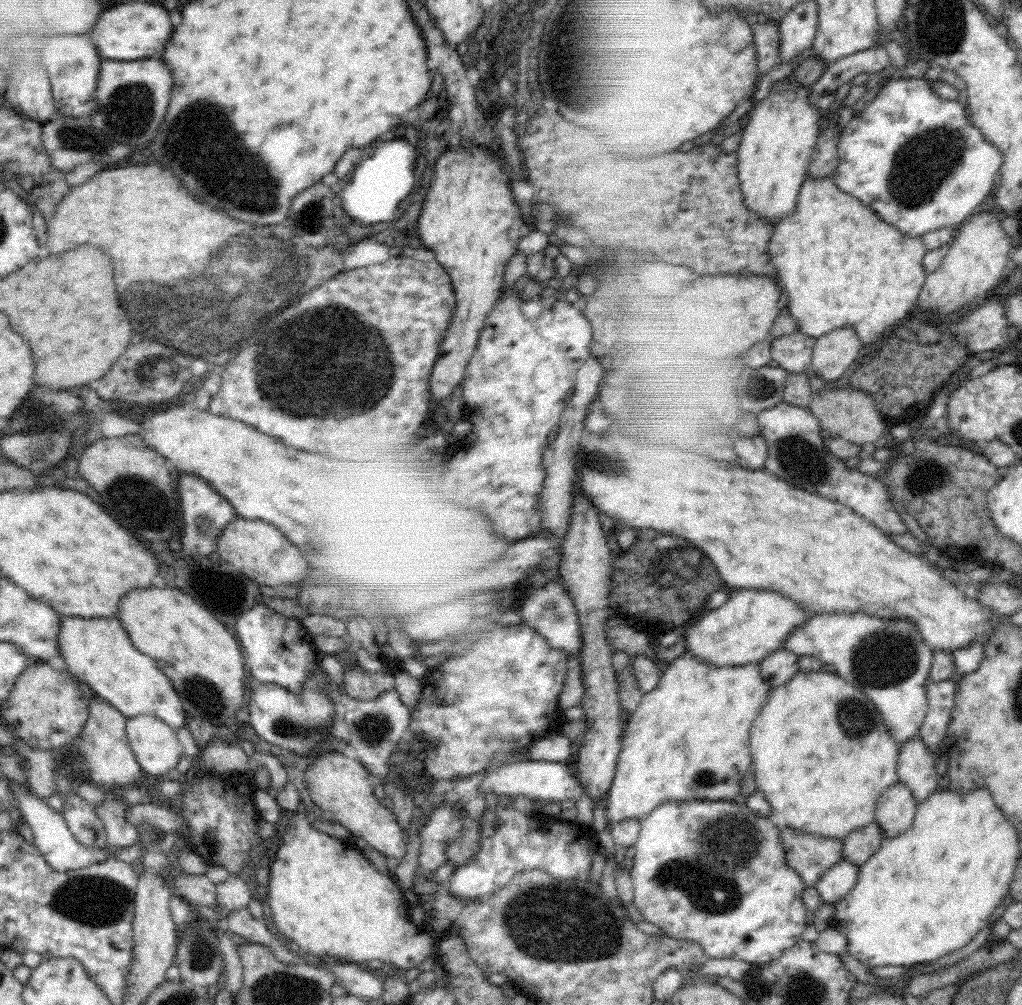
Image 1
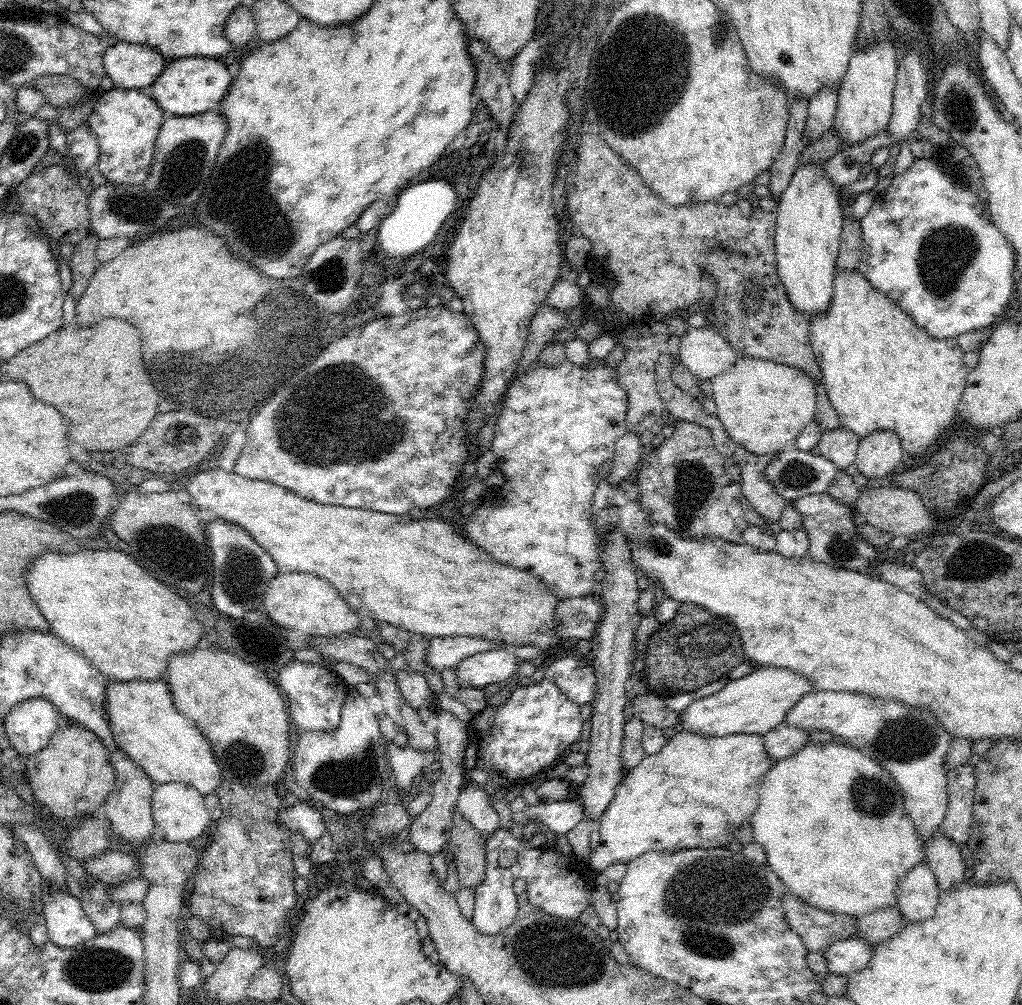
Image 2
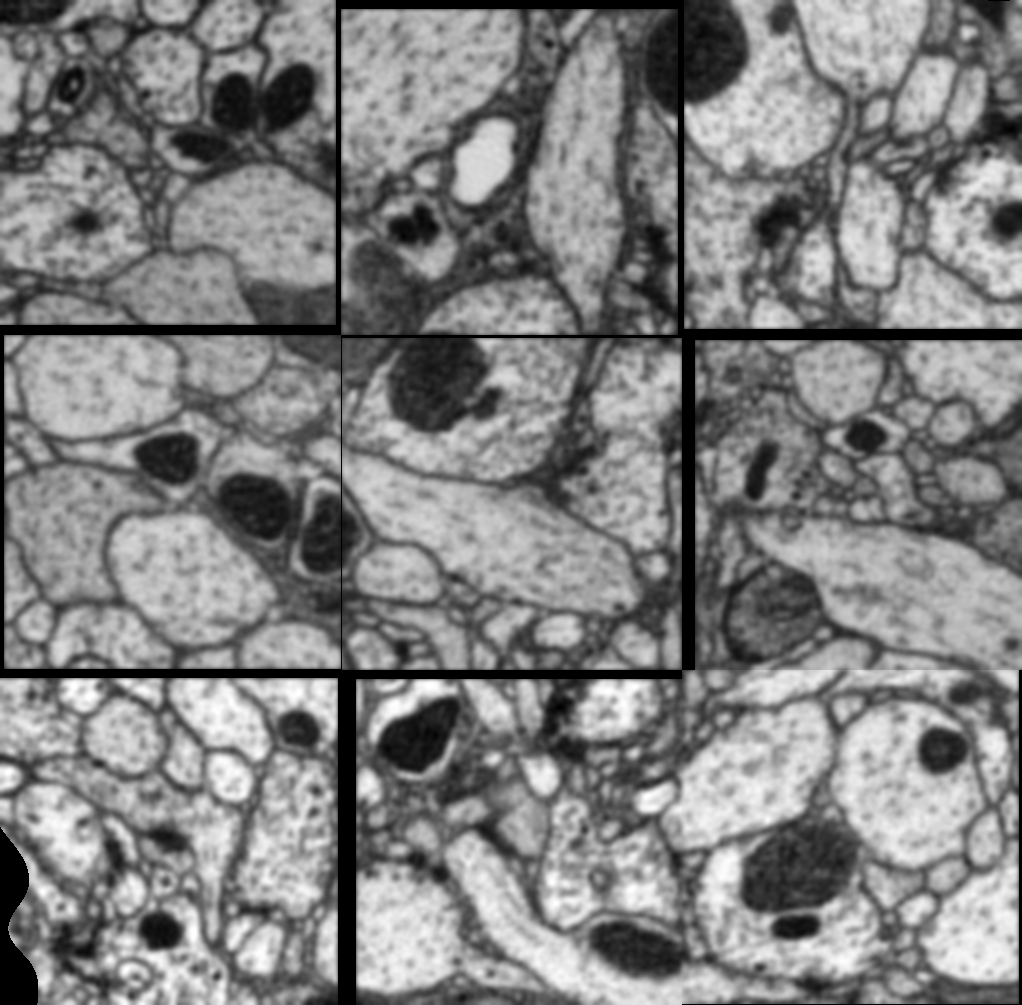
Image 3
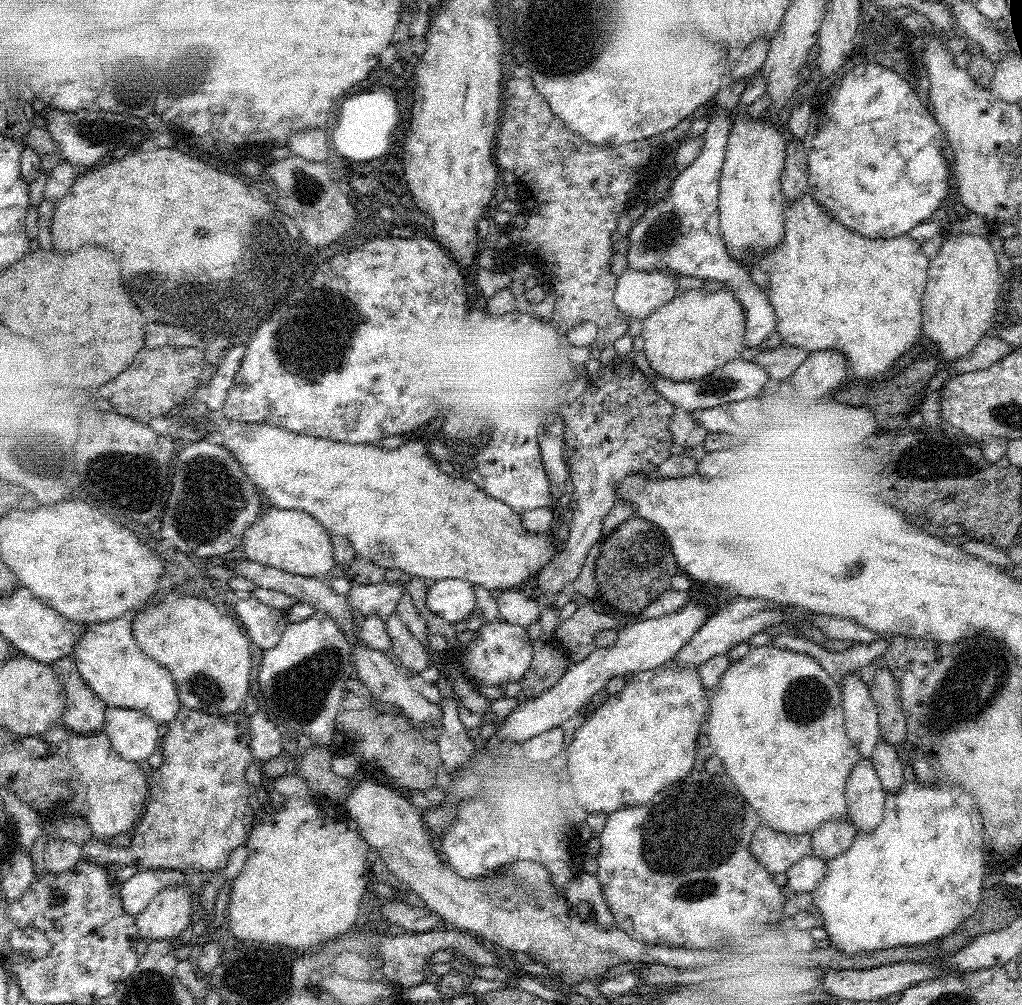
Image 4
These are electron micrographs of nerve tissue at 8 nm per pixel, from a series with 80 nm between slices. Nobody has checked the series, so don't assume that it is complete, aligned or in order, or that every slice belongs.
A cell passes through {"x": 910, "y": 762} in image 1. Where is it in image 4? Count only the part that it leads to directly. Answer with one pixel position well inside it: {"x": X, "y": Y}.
{"x": 888, "y": 765}

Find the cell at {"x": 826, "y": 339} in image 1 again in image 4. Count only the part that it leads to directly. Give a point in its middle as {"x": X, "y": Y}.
{"x": 823, "y": 373}

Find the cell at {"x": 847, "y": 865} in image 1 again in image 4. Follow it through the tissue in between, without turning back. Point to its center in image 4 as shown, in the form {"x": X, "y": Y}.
{"x": 807, "y": 875}

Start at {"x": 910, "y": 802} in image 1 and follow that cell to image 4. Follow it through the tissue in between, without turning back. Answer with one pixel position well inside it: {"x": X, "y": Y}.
{"x": 866, "y": 799}

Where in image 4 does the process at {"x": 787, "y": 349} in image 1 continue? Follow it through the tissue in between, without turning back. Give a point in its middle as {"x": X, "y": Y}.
{"x": 782, "y": 362}

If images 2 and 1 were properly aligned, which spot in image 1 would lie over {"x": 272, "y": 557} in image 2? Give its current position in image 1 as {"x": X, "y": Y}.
{"x": 237, "y": 506}

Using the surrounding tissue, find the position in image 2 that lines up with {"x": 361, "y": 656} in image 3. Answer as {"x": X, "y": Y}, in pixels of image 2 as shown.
{"x": 296, "y": 692}

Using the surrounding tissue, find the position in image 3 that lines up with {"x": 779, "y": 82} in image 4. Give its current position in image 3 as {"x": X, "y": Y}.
{"x": 898, "y": 155}

